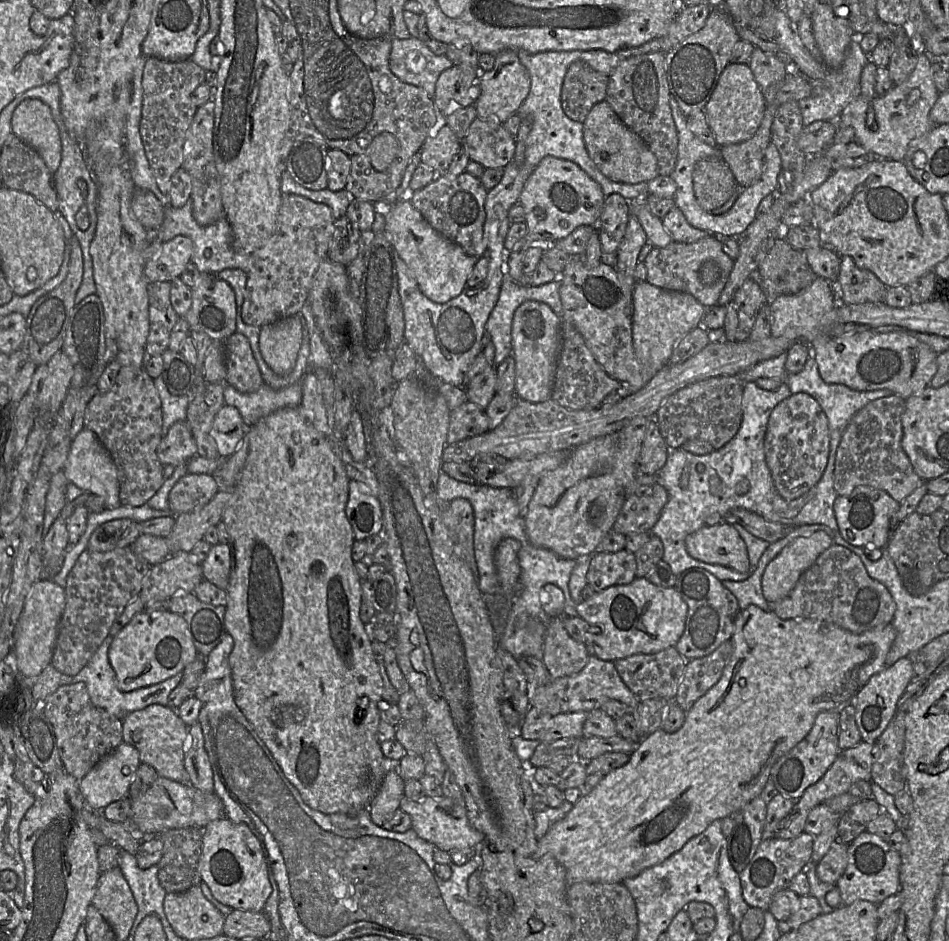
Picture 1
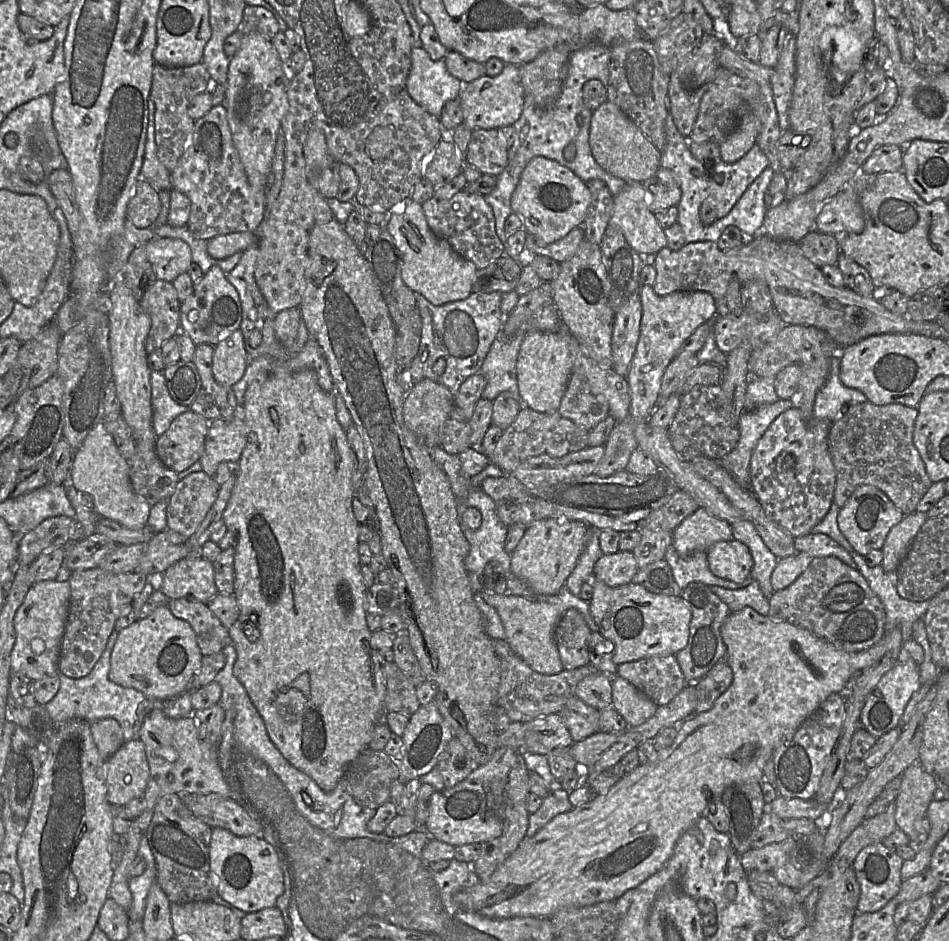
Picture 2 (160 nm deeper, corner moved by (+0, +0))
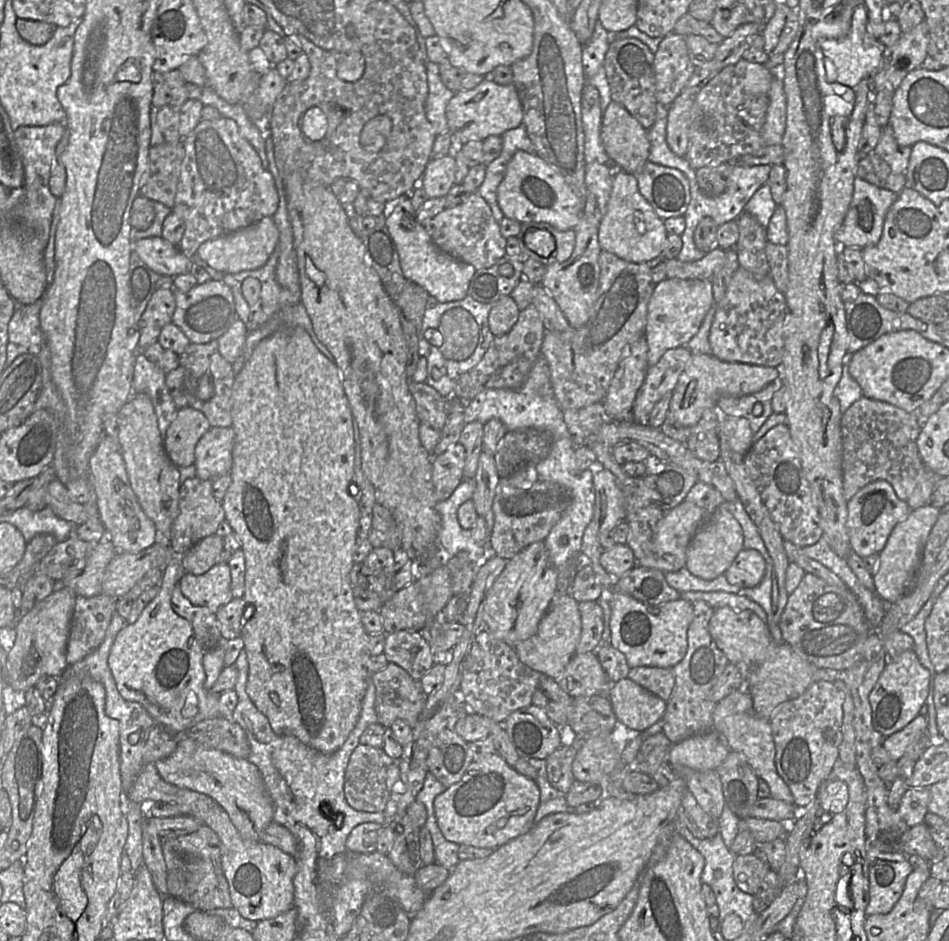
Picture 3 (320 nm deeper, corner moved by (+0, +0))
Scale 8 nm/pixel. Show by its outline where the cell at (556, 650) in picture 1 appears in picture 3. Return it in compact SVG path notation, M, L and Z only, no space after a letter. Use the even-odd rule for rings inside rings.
M596 601L579 603L582 632L576 654L594 652L601 644L604 631L604 614Z

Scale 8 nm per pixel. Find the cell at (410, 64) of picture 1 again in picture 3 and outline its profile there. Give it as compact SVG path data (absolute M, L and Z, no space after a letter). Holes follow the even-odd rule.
M427 61L425 66L428 81L425 113L437 135L439 135L449 131L446 118L446 106L455 92L443 84L440 78L439 64Z

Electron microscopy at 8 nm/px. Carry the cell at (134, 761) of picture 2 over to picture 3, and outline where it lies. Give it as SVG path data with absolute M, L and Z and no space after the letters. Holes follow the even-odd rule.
M147 764L125 793L128 800L148 805L163 801L187 807L187 814L212 829L221 841L222 869L229 885L233 907L249 920L261 921L275 918L294 907L293 879L297 873L296 859L286 852L263 841L245 841L227 812L206 794L167 783L154 764Z

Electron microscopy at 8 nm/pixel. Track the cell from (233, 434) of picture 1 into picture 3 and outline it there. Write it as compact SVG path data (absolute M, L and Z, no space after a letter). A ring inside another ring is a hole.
M210 427L195 448L196 476L213 480L229 474L232 468L232 450L235 433L230 427Z

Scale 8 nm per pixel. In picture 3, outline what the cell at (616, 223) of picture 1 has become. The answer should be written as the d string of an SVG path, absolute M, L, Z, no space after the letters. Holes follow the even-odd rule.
M606 250L600 253L599 265L598 297L589 320L581 328L572 331L561 333L545 329L543 336L540 354L547 360L553 393L562 410L579 409L602 403L629 346L645 335L648 303L655 287L651 278L651 268L646 263L626 261Z

